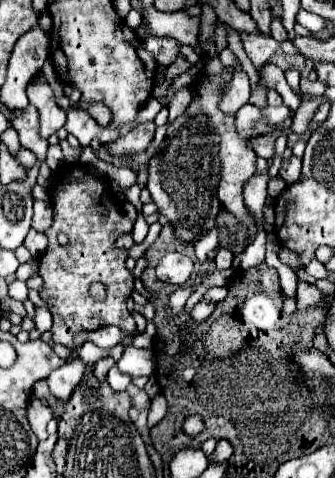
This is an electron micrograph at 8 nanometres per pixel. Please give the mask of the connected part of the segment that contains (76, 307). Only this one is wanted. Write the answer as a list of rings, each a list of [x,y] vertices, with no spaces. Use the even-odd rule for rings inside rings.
[[[64,162],[56,172],[52,172],[50,186],[50,204],[54,210],[52,226],[44,232],[48,236],[48,248],[40,256],[40,276],[44,286],[40,298],[48,304],[54,324],[52,340],[74,348],[74,336],[80,332],[92,332],[102,326],[130,326],[136,330],[136,322],[126,308],[126,300],[132,296],[134,278],[126,268],[126,250],[116,250],[114,242],[122,234],[132,232],[132,220],[122,210],[118,198],[96,170],[82,164]],[[64,232],[70,242],[60,246],[56,236]],[[94,282],[104,284],[106,298],[94,300],[90,296],[90,286]]]

